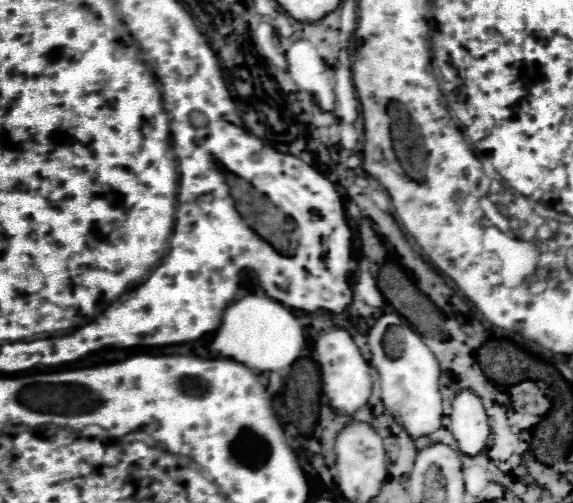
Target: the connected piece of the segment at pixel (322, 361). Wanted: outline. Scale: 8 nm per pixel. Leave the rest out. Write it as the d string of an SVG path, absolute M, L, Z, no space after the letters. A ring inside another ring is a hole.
M337 326L319 332L315 340L315 354L323 374L323 394L327 394L331 406L341 414L355 414L359 408L363 408L371 396L371 366L361 356L349 330Z

